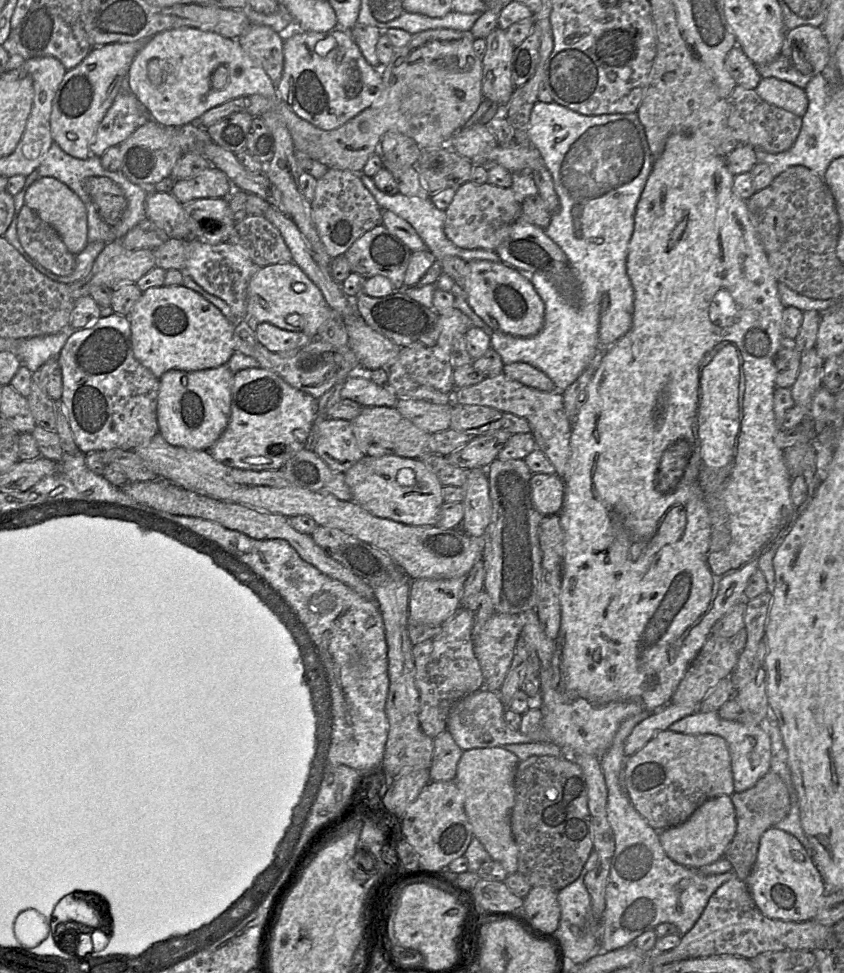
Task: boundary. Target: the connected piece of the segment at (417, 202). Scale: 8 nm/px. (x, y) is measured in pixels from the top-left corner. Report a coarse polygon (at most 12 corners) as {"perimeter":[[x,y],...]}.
{"perimeter":[[358,175],[382,210],[409,222],[442,261],[503,263],[495,251],[463,249],[444,233],[446,211],[431,197],[388,195],[373,178]]}

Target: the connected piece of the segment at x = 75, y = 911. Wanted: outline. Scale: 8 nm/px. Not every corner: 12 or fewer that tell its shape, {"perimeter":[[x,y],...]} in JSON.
{"perimeter":[[74,890],[55,905],[51,923],[95,927],[79,934],[75,956],[92,957],[114,935],[110,902],[98,892]]}

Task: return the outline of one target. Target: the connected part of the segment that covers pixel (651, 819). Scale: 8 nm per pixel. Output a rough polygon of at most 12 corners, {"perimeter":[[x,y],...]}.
{"perimeter":[[661,731],[623,786],[655,830],[734,794],[727,741]]}

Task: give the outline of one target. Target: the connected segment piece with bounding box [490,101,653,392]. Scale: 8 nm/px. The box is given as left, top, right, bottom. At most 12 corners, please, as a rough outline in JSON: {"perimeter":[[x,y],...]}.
{"perimeter":[[537,101],[528,133],[560,200],[544,231],[579,284],[504,365],[564,392],[631,328],[627,274],[652,170],[637,112]]}

